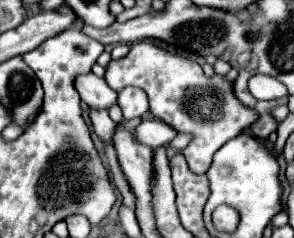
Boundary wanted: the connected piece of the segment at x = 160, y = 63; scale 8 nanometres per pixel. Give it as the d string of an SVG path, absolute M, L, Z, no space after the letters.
M148 40L132 44L130 52L124 58L110 60L104 80L114 92L122 90L124 86L142 88L148 94L150 112L154 118L160 118L178 132L194 134L194 140L184 148L184 156L190 170L196 174L208 172L216 150L224 146L230 138L238 136L242 130L250 128L250 124L258 118L254 110L238 102L232 92L232 84L226 82L224 76L216 74L208 78L192 56L170 54L156 48Z

